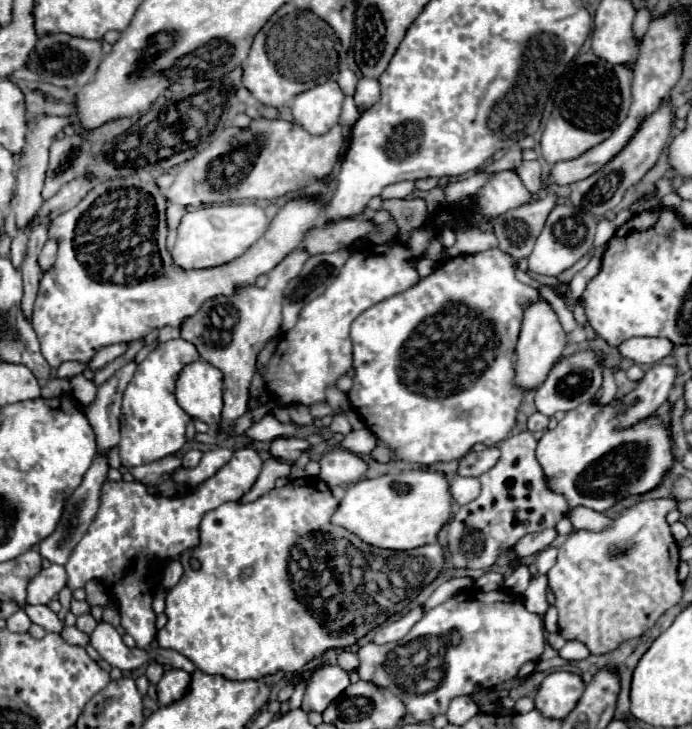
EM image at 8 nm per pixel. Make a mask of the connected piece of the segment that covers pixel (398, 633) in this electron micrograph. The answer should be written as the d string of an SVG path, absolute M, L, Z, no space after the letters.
M417 606L417 608L413 608L411 612L407 612L403 618L399 618L399 620L395 620L395 622L391 622L391 624L379 626L379 628L375 630L373 642L375 642L375 644L389 644L389 642L401 640L421 616L423 616L423 608Z

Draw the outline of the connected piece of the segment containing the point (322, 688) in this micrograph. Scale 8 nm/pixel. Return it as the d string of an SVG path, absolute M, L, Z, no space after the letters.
M323 666L315 670L301 708L305 712L323 712L347 686L349 674L341 666Z

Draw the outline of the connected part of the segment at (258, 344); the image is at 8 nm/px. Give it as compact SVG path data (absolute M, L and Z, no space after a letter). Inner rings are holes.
M295 248L289 256L285 256L283 262L279 262L269 272L269 282L265 288L247 286L237 290L235 296L225 298L219 296L211 302L207 302L195 316L187 318L181 326L181 338L191 342L199 356L219 368L223 372L223 430L231 432L235 428L235 422L247 412L247 400L249 400L249 386L251 378L255 374L257 354L271 342L279 340L281 336L281 304L283 304L283 292L293 280L305 260L311 254L305 252L305 248Z

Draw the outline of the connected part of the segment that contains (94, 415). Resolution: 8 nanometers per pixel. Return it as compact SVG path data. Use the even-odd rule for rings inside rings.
M131 362L115 372L103 386L97 390L97 398L87 408L87 420L97 436L97 450L107 452L111 446L119 444L119 414L121 414L121 396L133 378L137 364Z

